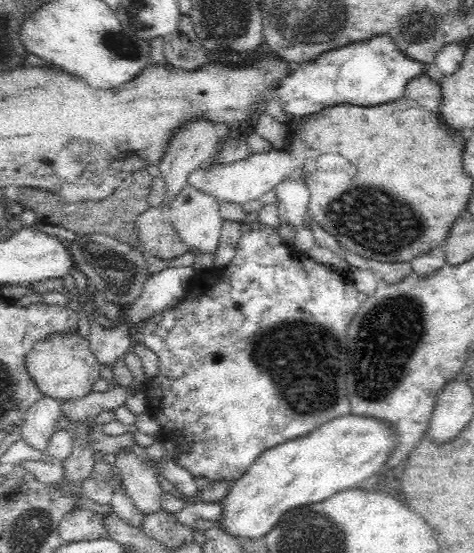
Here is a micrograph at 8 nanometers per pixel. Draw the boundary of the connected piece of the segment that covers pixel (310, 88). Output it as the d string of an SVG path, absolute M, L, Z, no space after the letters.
M385 34L325 52L315 62L299 64L289 76L279 82L275 96L279 98L279 104L283 104L281 110L295 118L291 121L296 124L297 118L305 118L337 104L377 106L393 102L403 96L408 82L413 77L423 73L434 74L432 65L417 63L416 60L405 56L397 48L392 37Z

